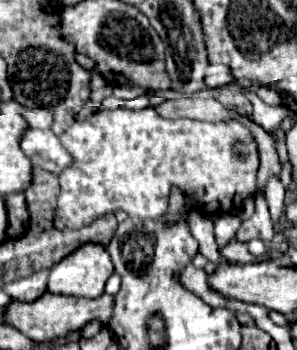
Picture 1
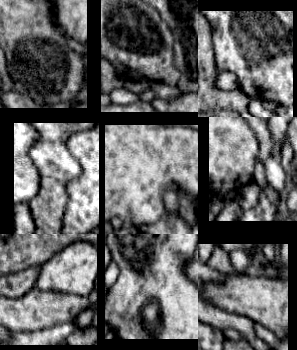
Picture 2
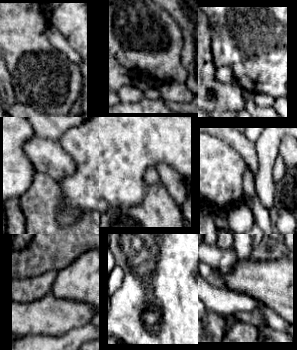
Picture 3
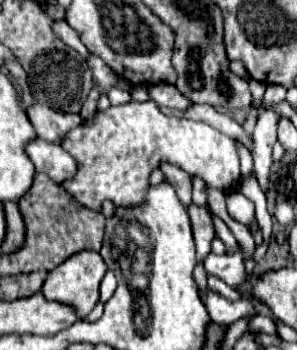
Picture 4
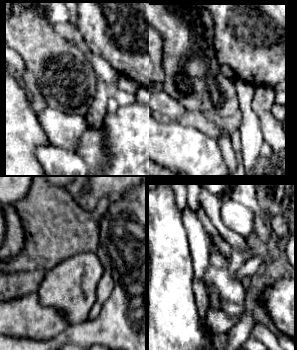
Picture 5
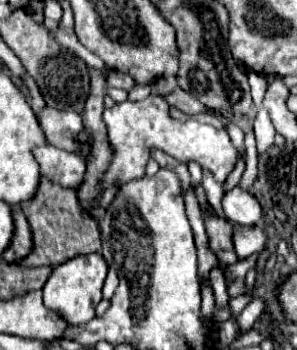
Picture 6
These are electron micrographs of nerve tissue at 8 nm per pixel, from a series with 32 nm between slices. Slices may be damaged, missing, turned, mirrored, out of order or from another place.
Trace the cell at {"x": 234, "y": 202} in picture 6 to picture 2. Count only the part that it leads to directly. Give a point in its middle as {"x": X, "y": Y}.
{"x": 248, "y": 197}

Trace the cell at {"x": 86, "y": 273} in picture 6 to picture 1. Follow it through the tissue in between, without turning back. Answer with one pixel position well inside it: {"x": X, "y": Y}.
{"x": 83, "y": 274}

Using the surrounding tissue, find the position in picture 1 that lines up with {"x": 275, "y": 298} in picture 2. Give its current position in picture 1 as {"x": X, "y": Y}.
{"x": 292, "y": 286}

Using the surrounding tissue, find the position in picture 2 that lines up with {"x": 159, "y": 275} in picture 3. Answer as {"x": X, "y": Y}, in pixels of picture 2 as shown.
{"x": 156, "y": 270}

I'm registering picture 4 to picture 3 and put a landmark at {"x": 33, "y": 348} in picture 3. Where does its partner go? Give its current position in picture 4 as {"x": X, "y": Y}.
{"x": 21, "y": 348}

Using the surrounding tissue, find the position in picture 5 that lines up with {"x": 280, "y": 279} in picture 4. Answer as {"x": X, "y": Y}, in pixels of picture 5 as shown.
{"x": 276, "y": 289}

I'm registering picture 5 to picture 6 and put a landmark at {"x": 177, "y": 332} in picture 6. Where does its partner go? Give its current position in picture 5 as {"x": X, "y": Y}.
{"x": 173, "y": 342}

